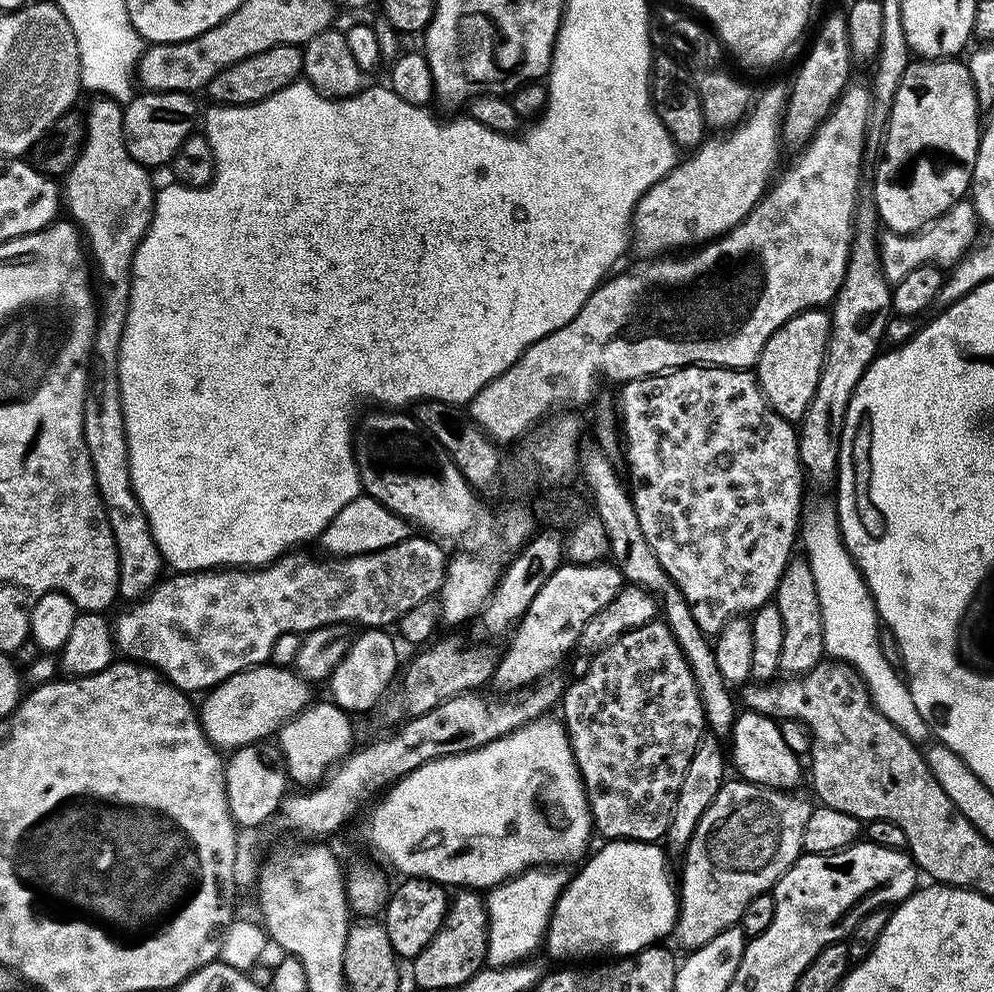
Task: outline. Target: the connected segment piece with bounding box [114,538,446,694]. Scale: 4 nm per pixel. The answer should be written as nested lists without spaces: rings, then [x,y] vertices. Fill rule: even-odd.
[[[409,538],[386,550],[361,556],[311,560],[300,553],[303,551],[296,550],[296,553],[285,554],[255,570],[201,570],[172,574],[169,580],[168,577],[161,579],[143,600],[125,607],[128,609],[114,620],[116,651],[121,657],[155,668],[181,692],[193,694],[211,690],[226,678],[265,663],[271,648],[284,634],[313,632],[331,624],[361,624],[359,627],[364,630],[387,629],[408,610],[435,597],[444,585],[446,555],[435,539],[423,539]]]

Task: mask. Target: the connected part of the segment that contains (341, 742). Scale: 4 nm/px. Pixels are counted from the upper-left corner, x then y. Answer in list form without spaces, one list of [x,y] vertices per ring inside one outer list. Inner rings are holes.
[[[313,702],[280,727],[278,747],[288,769],[288,779],[296,786],[315,786],[331,773],[332,769],[353,751],[353,717],[331,702]]]

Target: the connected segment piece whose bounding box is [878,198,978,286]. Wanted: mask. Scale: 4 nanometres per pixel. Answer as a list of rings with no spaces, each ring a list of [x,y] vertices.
[[[965,198],[954,206],[950,206],[950,210],[946,210],[938,219],[930,221],[918,232],[911,232],[909,236],[899,236],[897,232],[885,231],[878,240],[880,267],[883,268],[888,283],[894,286],[898,282],[902,282],[902,278],[906,278],[906,274],[918,270],[918,266],[934,264],[941,270],[955,268],[956,263],[967,254],[977,240],[976,209],[972,207],[971,199]]]

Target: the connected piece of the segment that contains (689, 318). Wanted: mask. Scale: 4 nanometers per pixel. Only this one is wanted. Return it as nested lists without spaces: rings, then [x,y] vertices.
[[[857,82],[850,83],[829,115],[817,126],[811,140],[804,145],[799,153],[801,156],[784,173],[782,173],[783,171],[779,173],[779,176],[781,175],[780,181],[778,181],[778,176],[775,183],[767,189],[766,194],[752,207],[750,214],[744,221],[738,226],[734,226],[725,236],[718,236],[715,240],[708,241],[707,244],[693,247],[683,254],[661,254],[655,258],[641,259],[639,261],[641,264],[636,264],[633,268],[626,269],[625,272],[617,271],[611,278],[605,279],[600,287],[594,289],[590,294],[590,298],[584,303],[582,310],[578,310],[578,314],[574,314],[574,318],[570,322],[566,322],[566,326],[554,330],[554,334],[546,334],[546,338],[531,344],[505,372],[498,374],[489,384],[482,386],[482,390],[478,390],[475,398],[468,401],[466,405],[466,411],[472,417],[473,422],[491,440],[496,441],[497,445],[505,446],[504,444],[510,443],[511,440],[518,439],[517,441],[519,441],[521,438],[527,437],[528,433],[541,420],[557,410],[572,410],[577,407],[575,404],[591,405],[602,384],[600,376],[605,376],[608,380],[627,382],[642,380],[646,376],[659,376],[661,372],[671,372],[674,368],[686,368],[690,364],[717,368],[739,368],[741,370],[751,369],[760,357],[760,351],[766,346],[766,342],[787,320],[794,318],[799,312],[831,305],[840,293],[840,287],[844,284],[844,275],[848,269],[848,256],[852,253],[856,210],[862,196],[860,193],[860,171],[864,168],[864,144],[869,143],[868,122],[871,118],[871,91],[865,85],[863,88]]]

